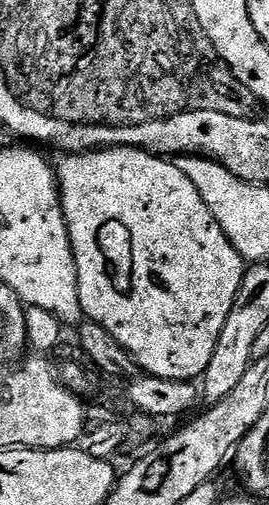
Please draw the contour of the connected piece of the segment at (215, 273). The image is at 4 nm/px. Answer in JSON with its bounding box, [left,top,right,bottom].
[59,147,247,381]

